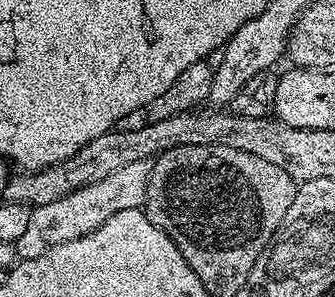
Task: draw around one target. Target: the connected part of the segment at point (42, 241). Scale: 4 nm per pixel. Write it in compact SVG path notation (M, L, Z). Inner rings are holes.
M151 160L132 161L132 165L124 165L124 169L116 169L116 173L100 181L68 193L68 197L52 201L52 205L33 208L28 229L24 229L24 237L20 237L16 244L19 260L35 259L48 254L53 247L64 245L68 241L76 241L100 229L110 217L121 215L124 209L145 208L151 168Z

